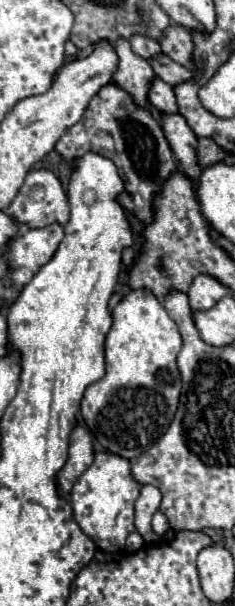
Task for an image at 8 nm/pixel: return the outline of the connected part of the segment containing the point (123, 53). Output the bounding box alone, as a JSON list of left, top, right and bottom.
[109,38,155,106]

